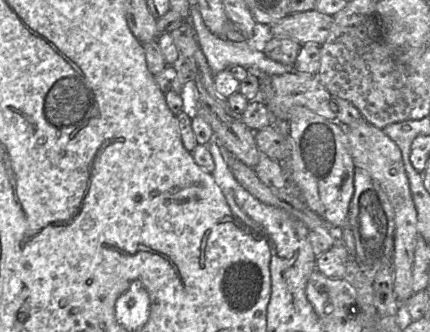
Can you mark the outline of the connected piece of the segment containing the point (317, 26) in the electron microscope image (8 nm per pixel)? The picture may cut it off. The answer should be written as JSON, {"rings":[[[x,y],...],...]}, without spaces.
{"rings":[[[316,10],[291,13],[270,27],[270,35],[294,40],[301,45],[322,45],[329,36],[333,16]]]}

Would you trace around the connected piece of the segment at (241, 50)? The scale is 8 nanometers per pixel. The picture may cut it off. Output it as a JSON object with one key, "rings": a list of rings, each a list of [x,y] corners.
{"rings":[[[191,7],[190,24],[214,75],[231,66],[242,66],[259,75],[283,75],[295,71],[294,66],[270,59],[247,40],[234,42],[216,36],[205,25],[197,7]]]}

